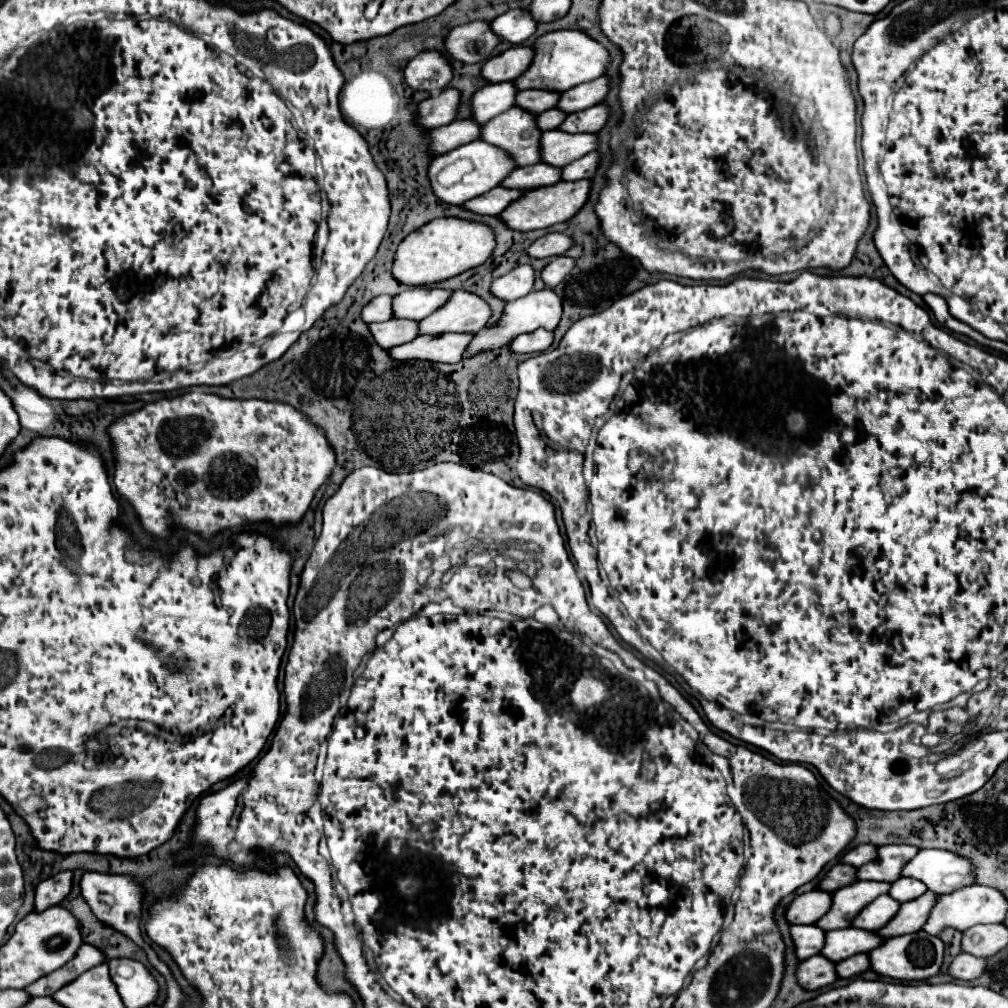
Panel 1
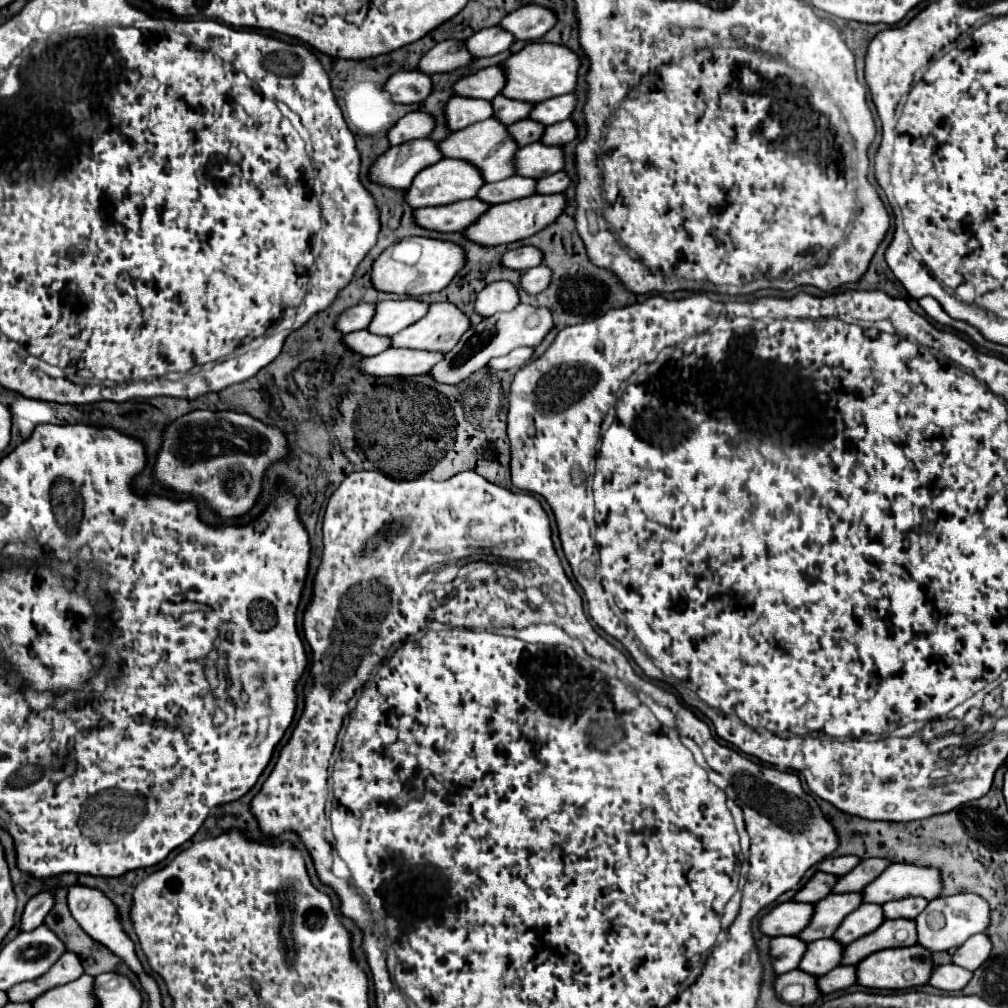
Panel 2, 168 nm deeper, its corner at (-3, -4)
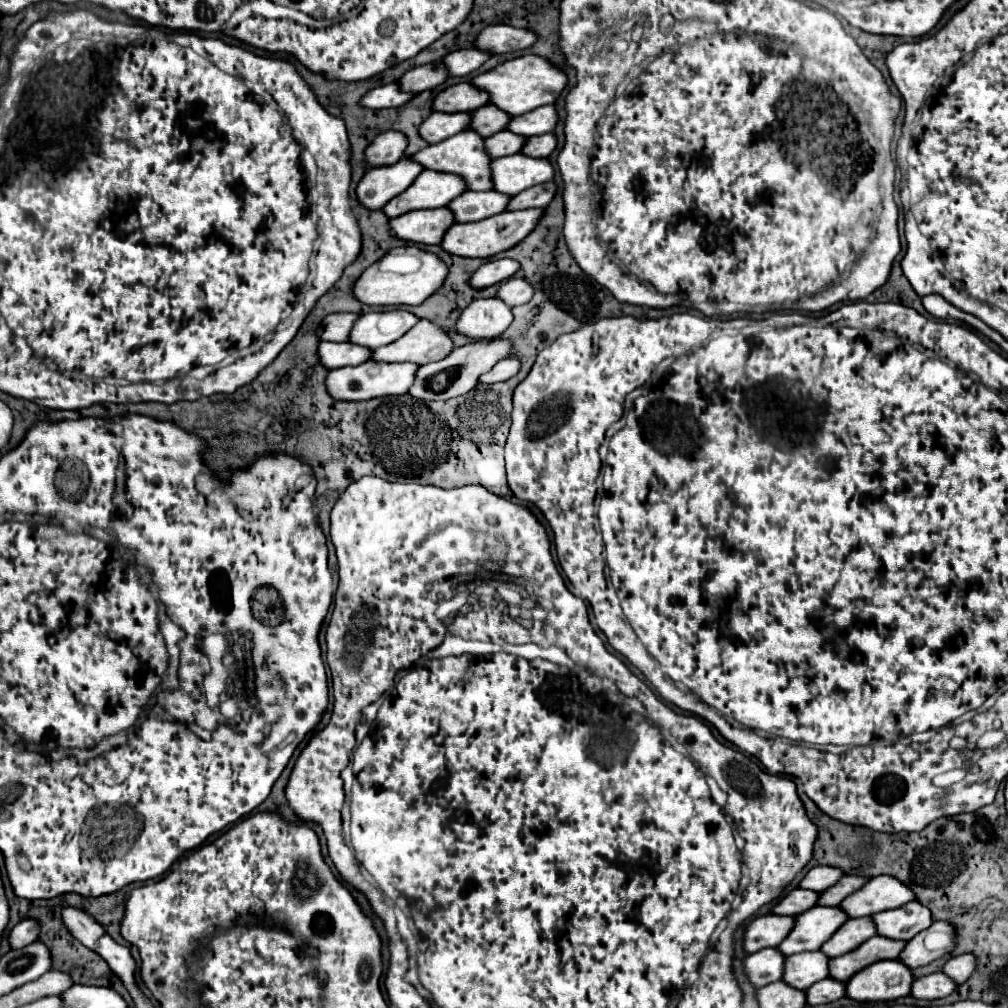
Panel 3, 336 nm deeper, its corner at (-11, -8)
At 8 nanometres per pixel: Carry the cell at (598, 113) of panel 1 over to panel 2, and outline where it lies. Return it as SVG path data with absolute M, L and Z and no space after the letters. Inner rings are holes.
M563 120L559 124L547 126L541 142L549 146L563 146L575 138L577 138L577 124L573 120Z

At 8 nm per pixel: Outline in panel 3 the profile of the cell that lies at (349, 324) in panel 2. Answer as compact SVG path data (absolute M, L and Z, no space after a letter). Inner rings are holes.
M327 314L319 326L319 340L347 342L357 314Z

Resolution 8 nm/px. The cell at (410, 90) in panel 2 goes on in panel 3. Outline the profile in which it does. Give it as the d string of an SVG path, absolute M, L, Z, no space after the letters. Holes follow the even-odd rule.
M385 84L379 88L369 90L359 104L363 108L371 108L371 110L381 110L381 108L399 108L403 104L407 104L413 98L413 94L405 94L399 90L397 84Z

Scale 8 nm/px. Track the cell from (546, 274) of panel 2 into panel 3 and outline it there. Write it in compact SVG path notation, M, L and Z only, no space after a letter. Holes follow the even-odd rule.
M509 278L499 286L495 298L505 302L509 308L515 308L515 306L521 306L521 304L529 302L531 294L533 294L533 286L529 286L525 280Z

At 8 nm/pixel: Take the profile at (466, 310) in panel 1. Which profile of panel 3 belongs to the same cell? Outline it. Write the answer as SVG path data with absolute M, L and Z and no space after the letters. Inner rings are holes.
M419 320L393 344L375 348L371 360L375 362L413 362L417 366L437 362L453 350L449 336L429 320Z

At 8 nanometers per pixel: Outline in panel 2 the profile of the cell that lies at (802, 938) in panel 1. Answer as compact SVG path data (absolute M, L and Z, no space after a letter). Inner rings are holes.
M779 936L771 940L771 958L773 968L777 974L791 972L799 968L799 960L807 952L807 942L799 940L797 936Z

